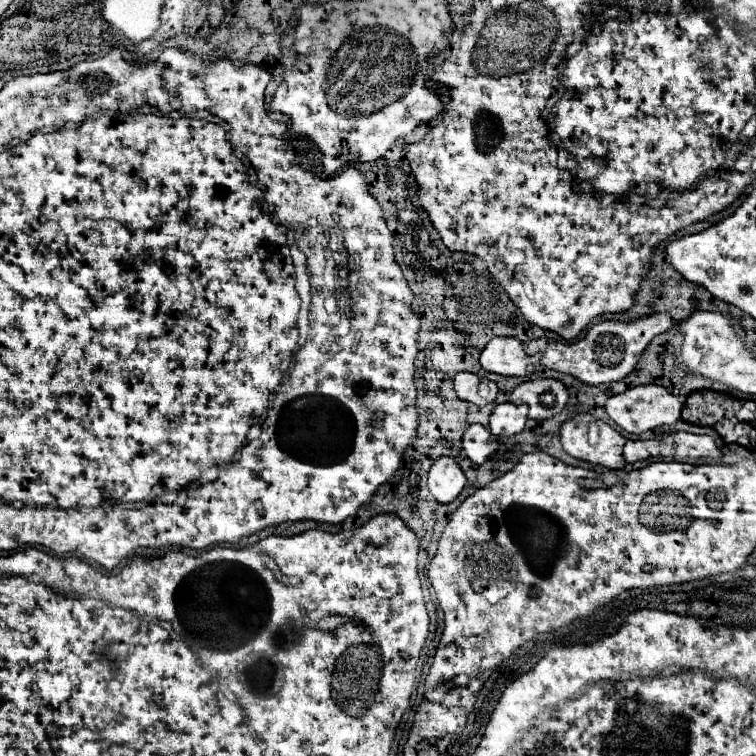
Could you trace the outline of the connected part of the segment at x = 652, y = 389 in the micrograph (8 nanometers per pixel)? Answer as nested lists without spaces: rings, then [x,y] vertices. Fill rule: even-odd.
[[[638,385],[632,387],[620,395],[612,395],[606,401],[606,413],[608,417],[622,427],[628,433],[644,433],[644,431],[652,431],[660,425],[672,425],[680,419],[680,411],[682,411],[682,403],[676,399],[676,395],[672,395],[670,391],[666,391],[662,385]]]

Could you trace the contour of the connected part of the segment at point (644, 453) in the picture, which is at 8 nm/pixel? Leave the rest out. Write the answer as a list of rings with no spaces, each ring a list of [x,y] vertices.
[[[626,441],[624,445],[624,457],[628,463],[648,459],[648,457],[664,457],[664,455],[676,455],[674,447],[660,443],[660,441]]]

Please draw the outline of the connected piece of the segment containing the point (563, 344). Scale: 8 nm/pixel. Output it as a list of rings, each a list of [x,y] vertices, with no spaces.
[[[654,313],[644,315],[634,321],[600,321],[596,323],[586,337],[578,341],[552,341],[552,339],[540,339],[536,341],[536,351],[542,353],[542,363],[548,369],[568,373],[576,377],[582,383],[588,385],[602,385],[624,379],[638,363],[640,353],[646,349],[646,345],[660,333],[668,331],[672,327],[672,319],[668,313]]]

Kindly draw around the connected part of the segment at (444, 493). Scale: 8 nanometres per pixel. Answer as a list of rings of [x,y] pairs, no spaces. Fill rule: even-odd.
[[[440,457],[434,461],[428,473],[428,487],[430,493],[440,501],[440,503],[450,503],[454,501],[460,491],[466,485],[466,477],[460,469],[460,465],[452,457]]]

